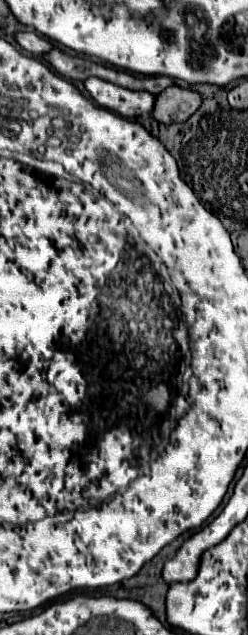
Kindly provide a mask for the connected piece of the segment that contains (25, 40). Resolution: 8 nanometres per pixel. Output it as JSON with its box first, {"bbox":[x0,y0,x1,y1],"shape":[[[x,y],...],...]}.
{"bbox":[16,31,52,55],"shape":[[[22,31],[22,33],[16,33],[16,43],[24,49],[24,51],[28,51],[28,53],[32,53],[32,55],[42,55],[42,53],[46,53],[46,49],[50,51],[52,49],[52,45],[44,39],[44,37],[40,37],[40,35],[36,35],[36,33],[28,33],[28,31]]]}

